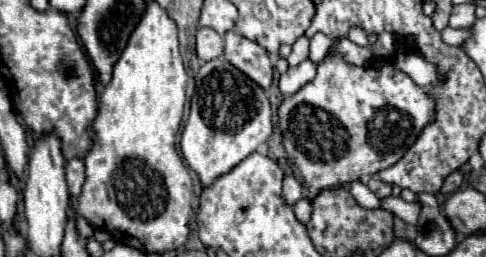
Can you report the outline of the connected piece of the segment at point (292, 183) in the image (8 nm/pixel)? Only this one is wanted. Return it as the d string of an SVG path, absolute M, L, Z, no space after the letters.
M287 175L283 179L283 193L281 195L283 195L283 201L293 207L303 197L303 185L293 175Z

